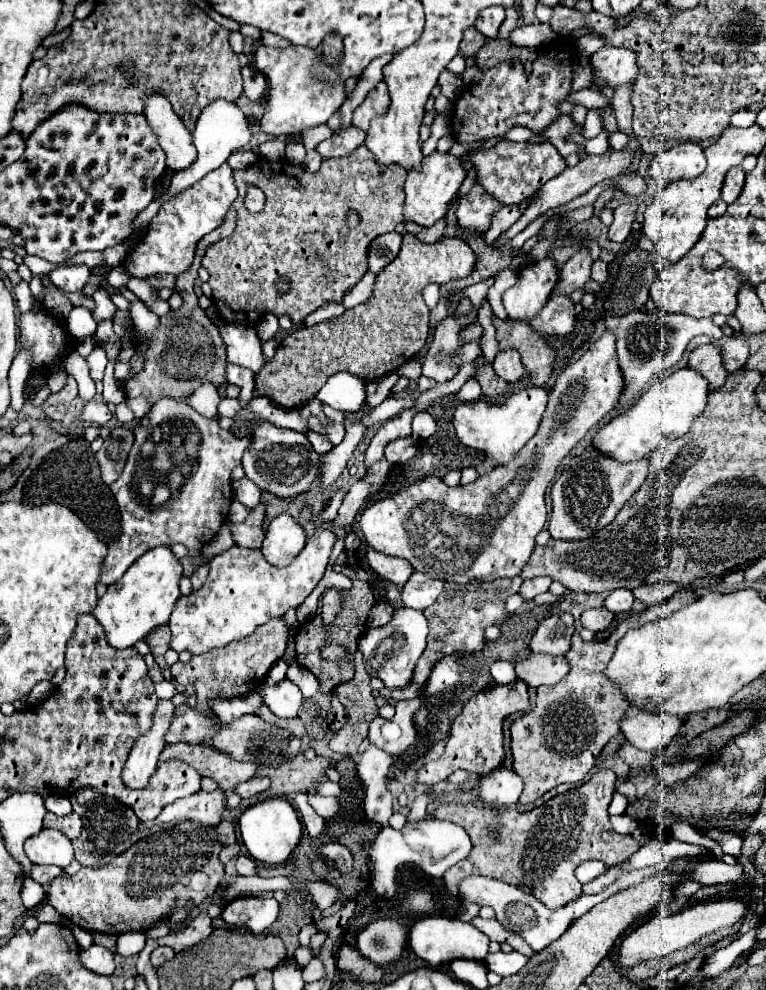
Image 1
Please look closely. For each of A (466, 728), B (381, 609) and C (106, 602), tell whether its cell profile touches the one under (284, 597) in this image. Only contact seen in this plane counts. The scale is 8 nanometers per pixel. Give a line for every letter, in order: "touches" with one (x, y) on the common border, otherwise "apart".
A: apart
B: apart
C: touches (173, 609)

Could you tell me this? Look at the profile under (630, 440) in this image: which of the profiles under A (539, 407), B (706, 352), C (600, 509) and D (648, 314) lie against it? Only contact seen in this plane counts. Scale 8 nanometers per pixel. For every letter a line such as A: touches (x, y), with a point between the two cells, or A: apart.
A: apart
B: touches (701, 374)
C: touches (616, 458)
D: touches (640, 395)

